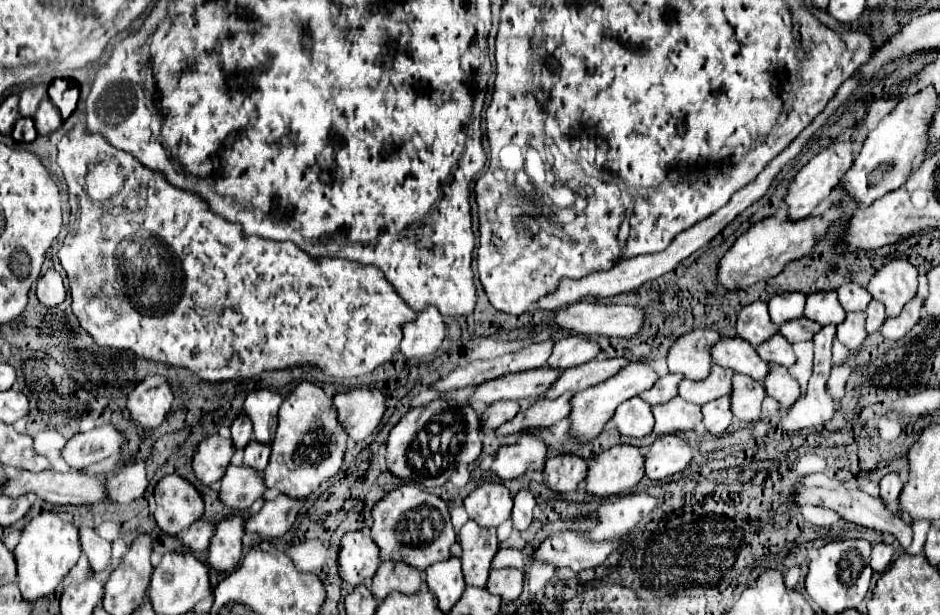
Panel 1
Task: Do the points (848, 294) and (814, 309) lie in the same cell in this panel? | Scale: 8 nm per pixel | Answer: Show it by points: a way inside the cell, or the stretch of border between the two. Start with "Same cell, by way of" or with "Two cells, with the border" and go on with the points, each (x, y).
Two cells, with the border (836, 290), (839, 303), (841, 303), (841, 307), (843, 307), (843, 309), (846, 312)

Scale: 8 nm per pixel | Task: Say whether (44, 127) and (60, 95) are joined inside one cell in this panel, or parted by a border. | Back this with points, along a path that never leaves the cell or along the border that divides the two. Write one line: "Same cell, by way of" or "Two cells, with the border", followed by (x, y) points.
Two cells, with the border (48, 96), (51, 98), (51, 101), (59, 108), (60, 114), (62, 115), (62, 118), (64, 120)

